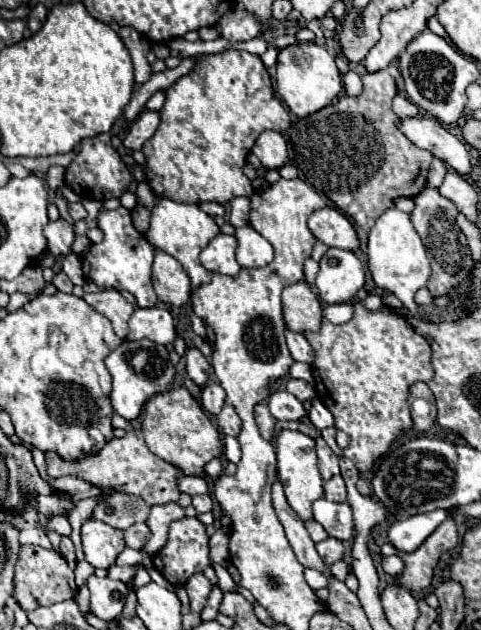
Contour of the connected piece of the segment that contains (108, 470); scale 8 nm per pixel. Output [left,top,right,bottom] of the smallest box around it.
[47,429,183,505]

